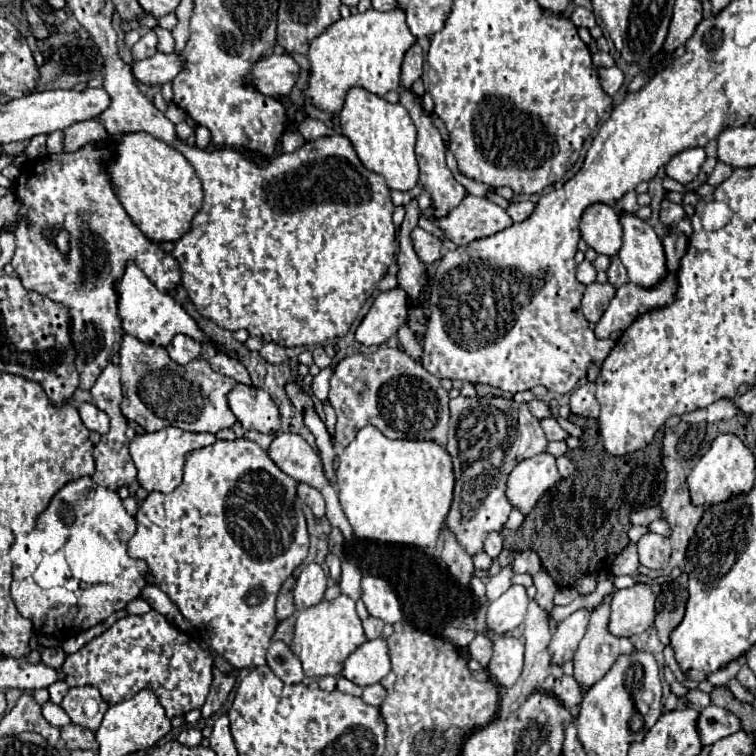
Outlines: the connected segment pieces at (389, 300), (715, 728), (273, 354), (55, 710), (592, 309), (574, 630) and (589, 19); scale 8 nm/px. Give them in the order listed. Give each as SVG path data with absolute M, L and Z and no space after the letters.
M401 287L383 291L375 297L369 313L355 331L355 339L363 345L381 345L407 321L409 299Z
M709 705L709 707L701 709L697 727L699 727L699 733L701 733L701 743L713 745L727 735L737 733L741 729L741 721L731 711L717 707L717 705Z
M267 343L259 355L265 359L265 361L271 361L271 363L283 363L287 361L287 355L285 355L285 347L277 345L277 343Z
M47 701L47 703L43 705L43 717L45 717L51 725L55 725L55 727L58 728L67 725L67 723L71 721L69 715L67 715L59 705L55 705L55 703L51 703L51 701Z
M591 283L585 287L585 295L581 301L581 311L587 321L597 323L605 309L609 307L609 301L615 297L617 289L611 283Z
M579 609L557 627L557 631L549 643L549 655L551 655L553 663L563 665L565 661L573 659L575 647L579 645L579 639L583 639L583 635L585 635L589 615L591 615L589 609Z
M577 7L571 15L571 21L577 25L577 27L587 27L587 29L593 29L597 23L595 23L595 15L585 9L585 7Z

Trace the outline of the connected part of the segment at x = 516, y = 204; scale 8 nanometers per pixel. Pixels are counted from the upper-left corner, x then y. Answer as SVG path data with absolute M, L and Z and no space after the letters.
M525 199L525 201L511 201L509 207L507 207L507 213L509 213L509 217L513 221L525 221L531 215L533 209L535 209L535 203L529 201L529 199Z

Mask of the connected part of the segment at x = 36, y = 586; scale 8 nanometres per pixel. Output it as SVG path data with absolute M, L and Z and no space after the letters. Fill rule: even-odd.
M81 477L77 481L67 483L43 511L37 521L37 527L15 541L11 547L13 561L13 583L11 597L15 601L17 611L31 619L37 633L53 635L59 641L67 641L77 637L81 631L105 621L111 613L125 609L131 599L139 597L139 591L145 587L147 563L143 559L133 559L127 553L127 541L135 533L135 519L127 515L117 491L97 485L91 477ZM53 539L68 539L59 549L47 549Z

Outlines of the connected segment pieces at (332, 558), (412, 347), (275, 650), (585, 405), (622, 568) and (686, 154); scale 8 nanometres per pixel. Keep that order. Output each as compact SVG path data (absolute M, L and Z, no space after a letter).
M330 553L326 557L326 564L330 570L330 577L338 582L341 575L341 562L339 556L335 553Z
M403 325L403 327L399 329L397 337L399 337L399 341L401 341L405 353L411 355L415 361L421 361L421 353L423 353L423 349L421 349L421 345L417 343L415 335L411 335L411 331L407 331L407 325Z
M283 641L271 643L271 647L267 649L267 665L287 685L301 683L303 677L305 677L299 657Z
M583 383L579 385L569 399L569 407L575 415L581 417L597 417L599 415L599 403L595 399L595 383Z
M627 545L617 559L611 565L611 573L613 575L635 575L639 567L639 559L637 559L637 545Z
M697 147L697 149L687 149L687 151L681 151L679 155L675 155L667 165L665 165L665 171L671 179L687 185L691 183L693 179L697 179L699 171L701 171L701 165L705 161L705 149Z

